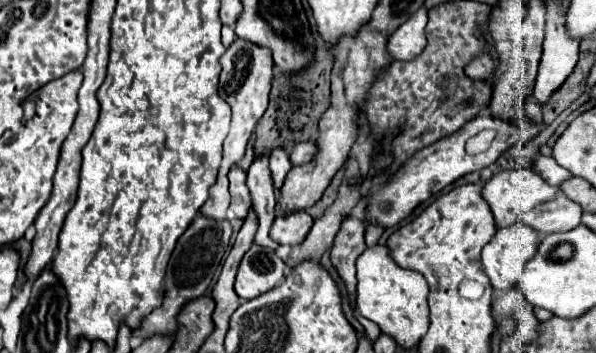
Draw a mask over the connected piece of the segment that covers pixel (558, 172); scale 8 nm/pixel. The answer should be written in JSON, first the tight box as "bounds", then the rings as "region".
{"bounds":[533,154,571,186],"region":[[[543,154],[535,156],[535,160],[533,160],[533,170],[535,170],[537,174],[541,174],[541,178],[545,178],[551,186],[559,186],[559,182],[563,182],[563,178],[569,178],[569,176],[571,176],[569,170],[561,168],[553,158],[543,156]]]}

